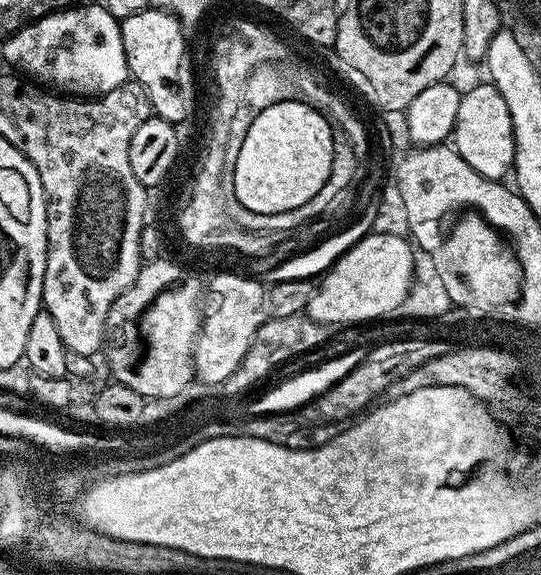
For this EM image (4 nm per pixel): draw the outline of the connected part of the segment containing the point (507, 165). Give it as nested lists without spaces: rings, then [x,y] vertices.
[[[491,82],[476,84],[469,92],[465,91],[460,98],[458,106],[458,118],[454,133],[454,147],[460,157],[466,161],[480,176],[491,180],[503,181],[504,175],[511,173],[516,159],[516,143],[514,142],[514,130],[510,122],[510,109],[506,106],[506,98],[498,94],[498,90]]]

